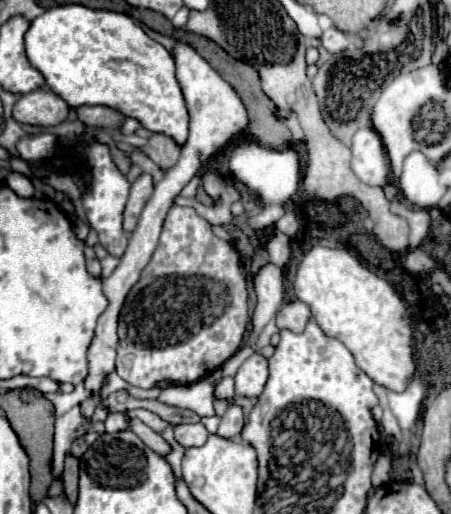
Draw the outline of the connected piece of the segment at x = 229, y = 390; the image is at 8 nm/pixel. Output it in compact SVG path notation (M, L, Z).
M227 376L227 378L223 378L223 380L217 384L217 388L215 388L215 396L217 396L217 398L231 400L233 394L235 394L235 390L233 390L233 378Z

